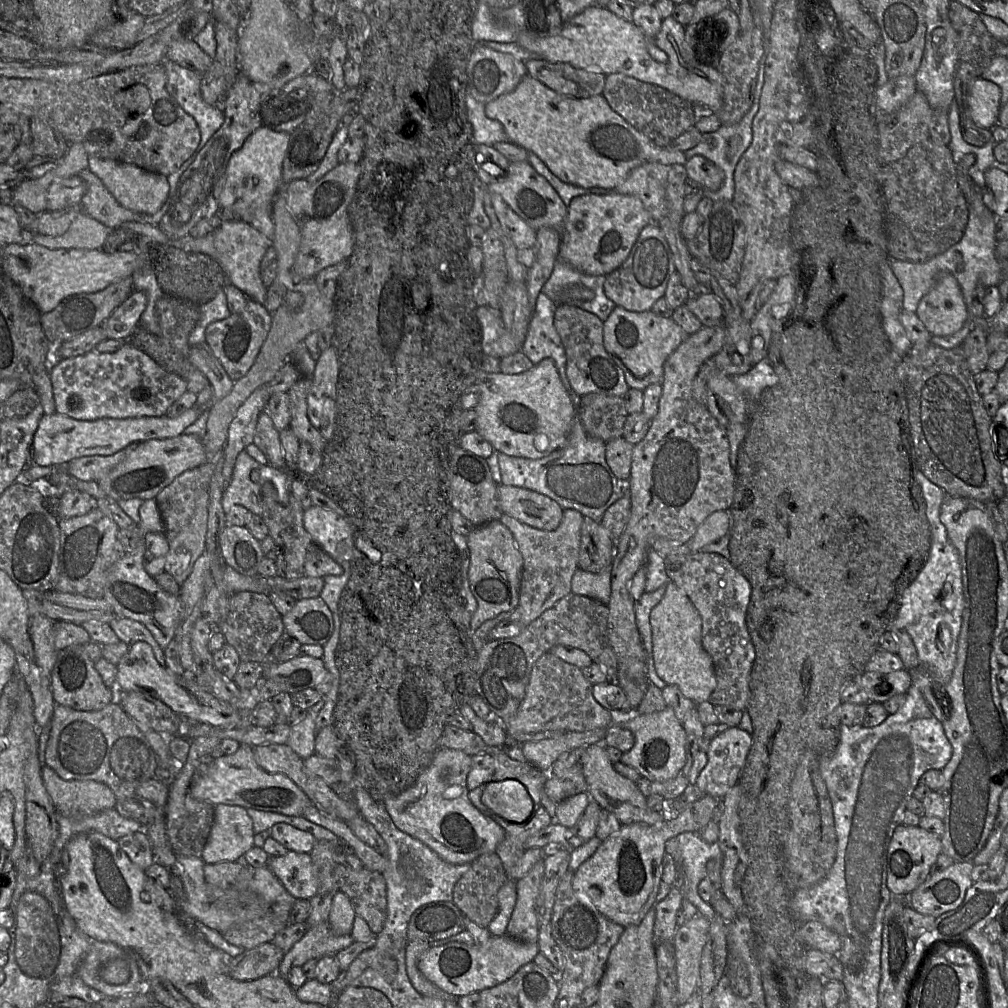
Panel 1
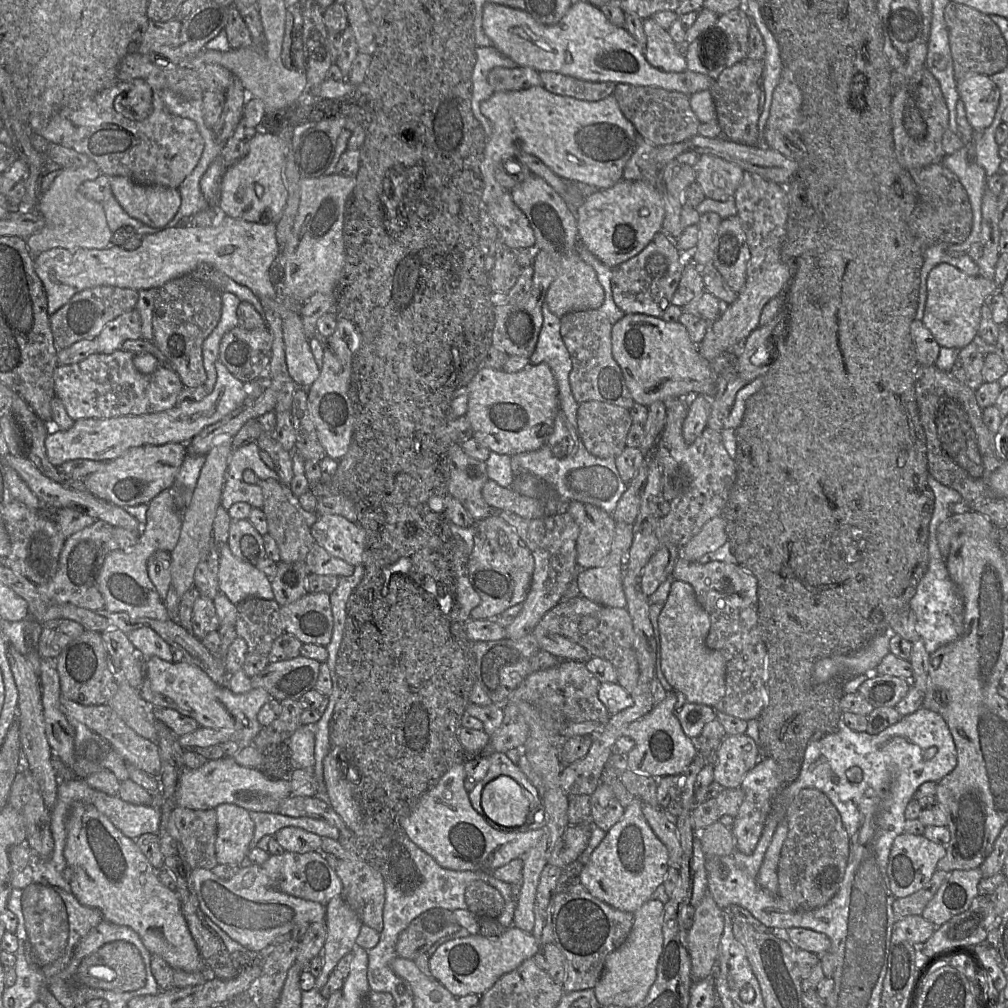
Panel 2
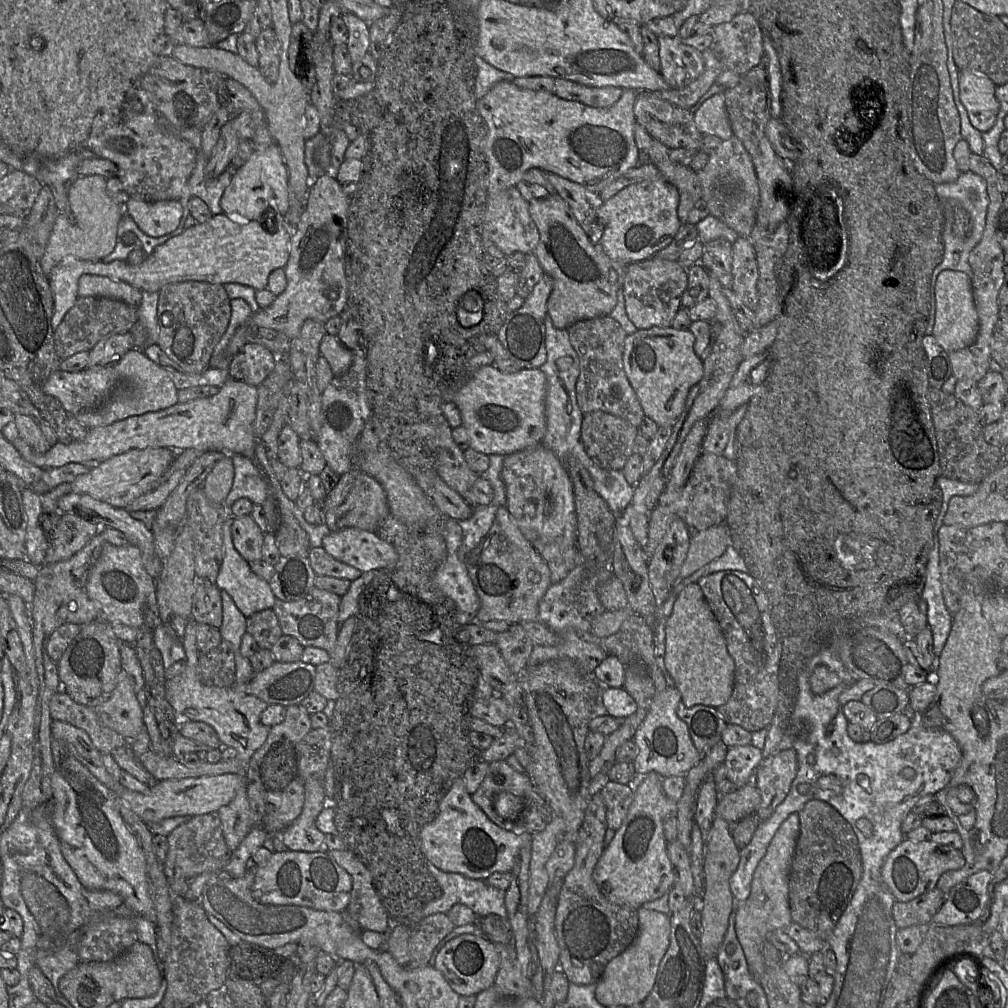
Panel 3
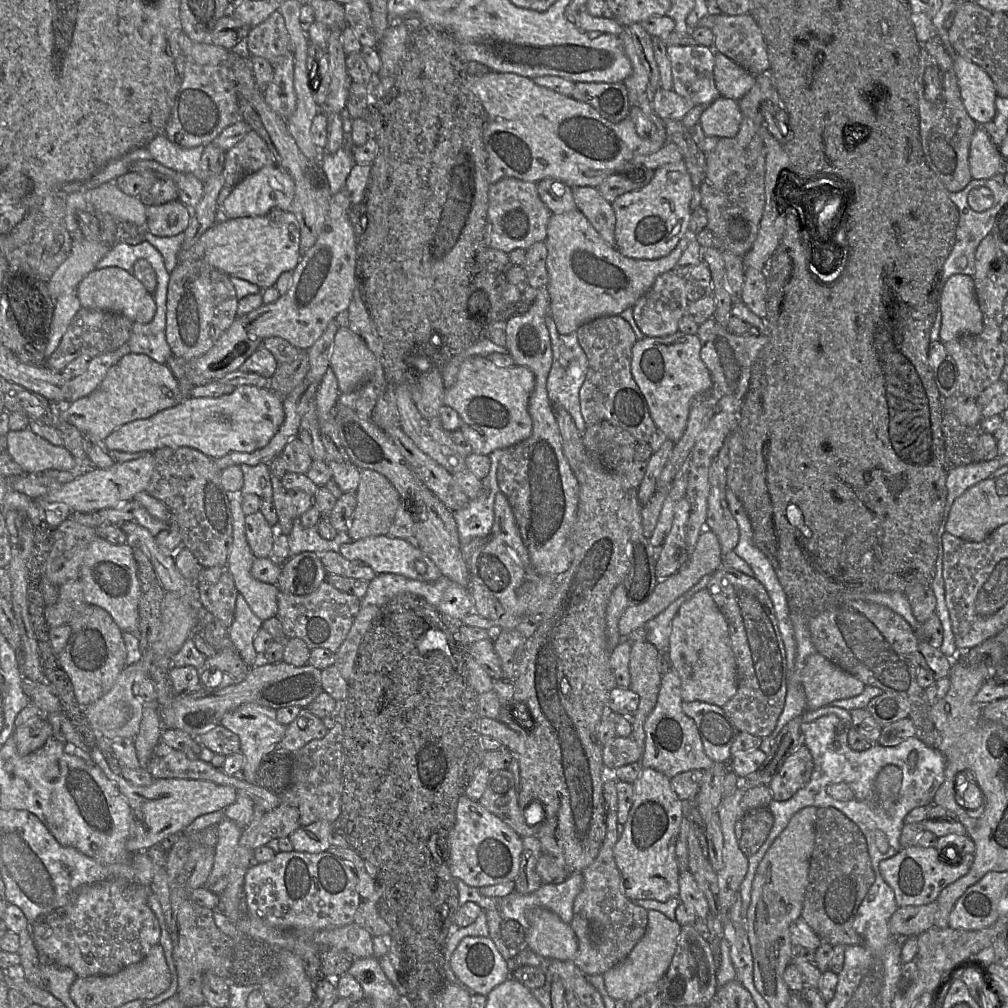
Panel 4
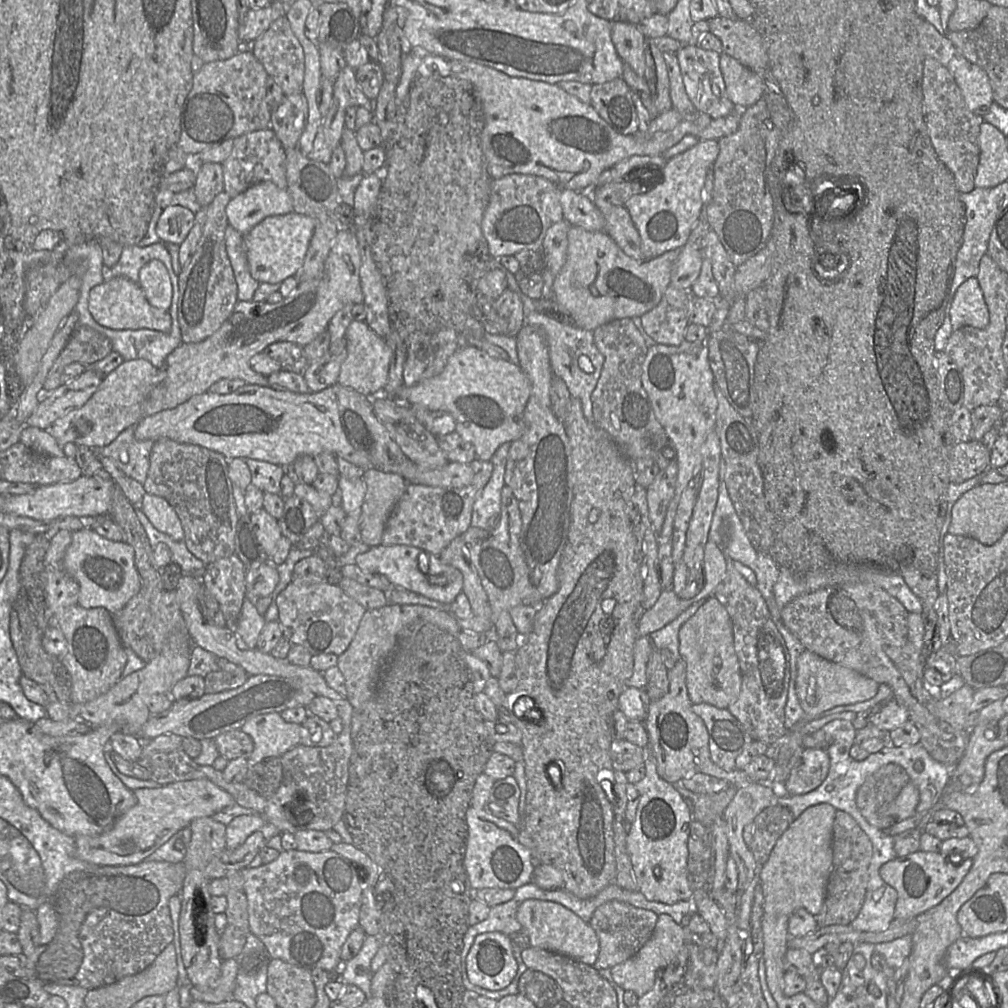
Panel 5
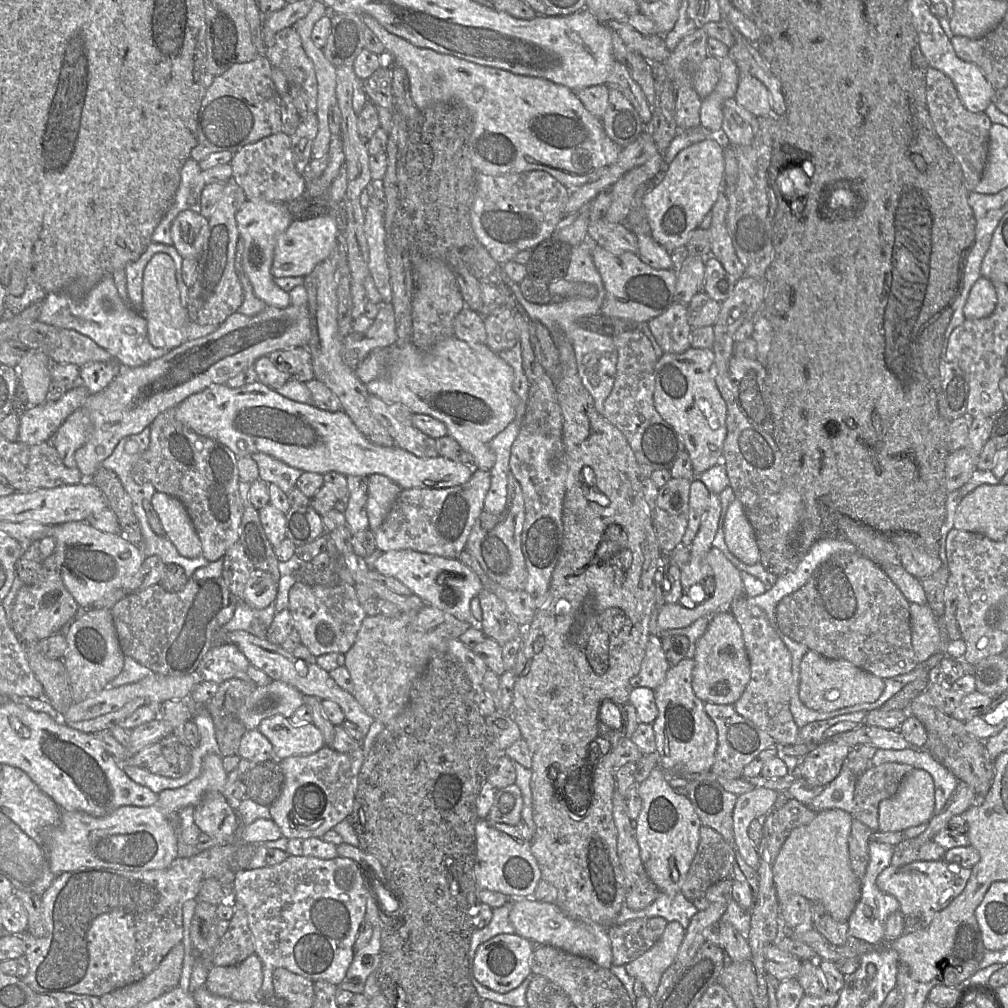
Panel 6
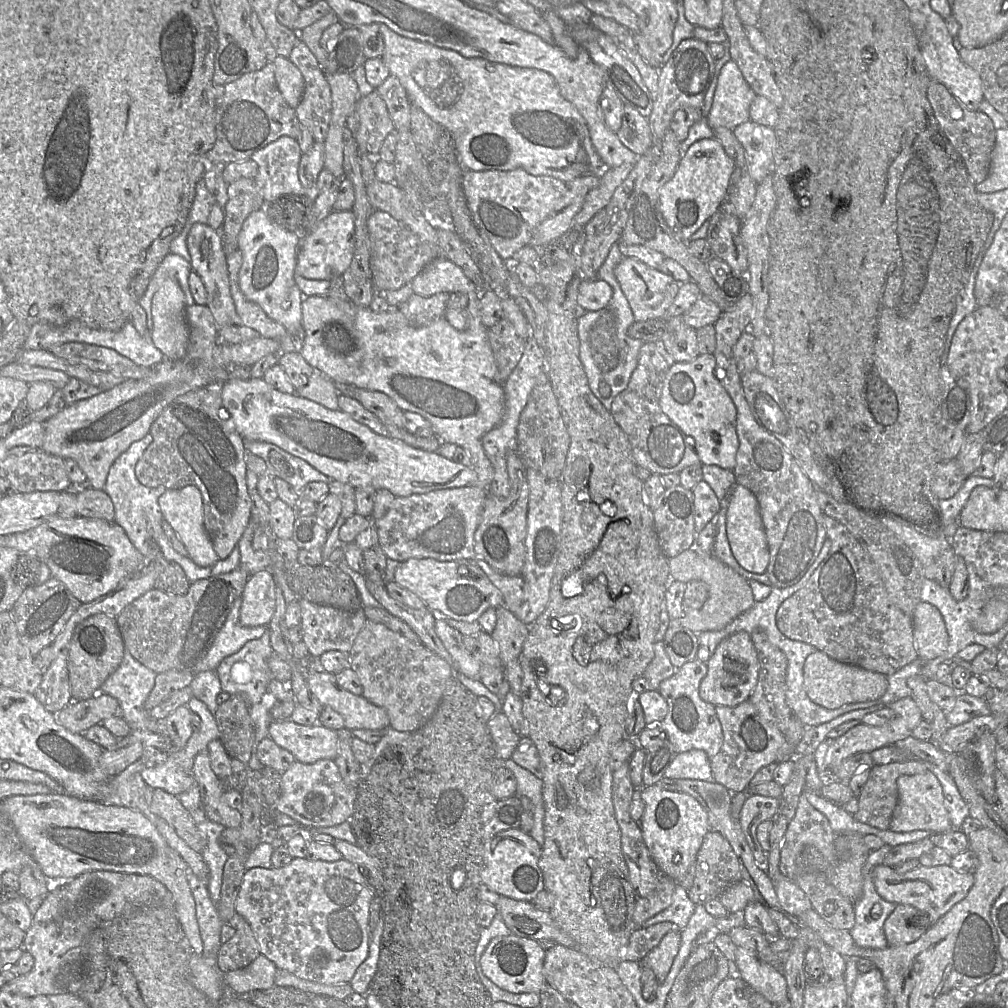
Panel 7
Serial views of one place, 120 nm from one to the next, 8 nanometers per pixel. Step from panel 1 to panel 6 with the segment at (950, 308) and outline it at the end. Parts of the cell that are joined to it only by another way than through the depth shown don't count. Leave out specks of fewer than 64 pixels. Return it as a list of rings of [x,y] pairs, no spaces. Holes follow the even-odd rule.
[[[980,277],[970,290],[964,306],[966,319],[985,318],[992,314],[997,305],[997,294],[992,282]]]

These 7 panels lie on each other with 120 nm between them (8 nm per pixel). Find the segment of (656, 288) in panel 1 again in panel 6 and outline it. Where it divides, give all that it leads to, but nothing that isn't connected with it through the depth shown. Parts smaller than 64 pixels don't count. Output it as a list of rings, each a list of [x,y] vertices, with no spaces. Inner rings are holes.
[[[674,301],[663,314],[647,324],[665,353],[681,354],[692,347],[693,327],[688,320],[688,306]]]

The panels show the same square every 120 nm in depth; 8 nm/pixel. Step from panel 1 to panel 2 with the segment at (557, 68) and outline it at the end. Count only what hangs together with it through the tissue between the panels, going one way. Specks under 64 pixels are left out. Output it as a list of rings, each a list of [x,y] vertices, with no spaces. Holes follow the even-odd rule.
[[[552,71],[540,72],[539,76],[549,92],[584,101],[599,101],[611,96],[616,86],[612,82],[584,81]]]

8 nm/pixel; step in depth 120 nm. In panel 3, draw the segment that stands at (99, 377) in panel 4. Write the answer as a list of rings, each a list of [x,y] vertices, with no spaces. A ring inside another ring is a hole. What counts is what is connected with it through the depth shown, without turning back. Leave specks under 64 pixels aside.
[[[130,332],[105,337],[90,350],[88,366],[113,366],[133,348],[134,338]]]

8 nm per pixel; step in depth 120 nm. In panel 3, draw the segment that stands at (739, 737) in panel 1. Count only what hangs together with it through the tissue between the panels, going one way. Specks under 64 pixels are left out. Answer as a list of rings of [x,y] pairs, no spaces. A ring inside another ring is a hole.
[[[752,744],[729,747],[724,761],[727,779],[740,787],[747,785],[762,761],[762,749]]]

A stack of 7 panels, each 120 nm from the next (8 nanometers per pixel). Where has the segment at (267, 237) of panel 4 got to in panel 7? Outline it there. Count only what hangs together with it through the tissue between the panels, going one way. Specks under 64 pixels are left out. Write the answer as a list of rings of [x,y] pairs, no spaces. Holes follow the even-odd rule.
[[[352,210],[332,211],[312,230],[302,234],[297,252],[295,275],[332,281],[349,268],[355,252],[355,214]]]

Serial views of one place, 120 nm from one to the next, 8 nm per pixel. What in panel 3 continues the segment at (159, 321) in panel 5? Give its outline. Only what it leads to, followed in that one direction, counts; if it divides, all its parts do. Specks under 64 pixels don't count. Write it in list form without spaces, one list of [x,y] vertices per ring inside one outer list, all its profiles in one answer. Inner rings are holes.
[[[84,274],[78,280],[78,297],[108,297],[138,307],[143,292],[123,281],[114,281],[106,276]]]

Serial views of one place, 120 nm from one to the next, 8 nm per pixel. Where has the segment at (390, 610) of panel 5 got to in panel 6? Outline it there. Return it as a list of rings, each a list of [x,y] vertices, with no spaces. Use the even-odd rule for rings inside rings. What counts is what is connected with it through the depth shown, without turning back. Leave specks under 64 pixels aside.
[[[428,604],[417,612],[401,612],[396,617],[366,616],[353,646],[344,654],[344,667],[352,680],[353,697],[374,721],[384,725],[389,723],[407,705],[413,683],[424,673],[433,655],[448,652],[448,641],[459,639],[471,627],[470,623],[460,621],[451,614]]]

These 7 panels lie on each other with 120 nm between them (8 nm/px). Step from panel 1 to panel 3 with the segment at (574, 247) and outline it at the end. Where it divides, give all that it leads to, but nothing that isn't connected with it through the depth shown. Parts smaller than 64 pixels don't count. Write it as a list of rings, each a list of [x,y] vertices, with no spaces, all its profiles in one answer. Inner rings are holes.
[[[662,176],[624,187],[597,211],[597,220],[604,226],[598,245],[610,259],[622,264],[654,256],[671,243],[682,224],[677,215],[678,204],[677,188]]]

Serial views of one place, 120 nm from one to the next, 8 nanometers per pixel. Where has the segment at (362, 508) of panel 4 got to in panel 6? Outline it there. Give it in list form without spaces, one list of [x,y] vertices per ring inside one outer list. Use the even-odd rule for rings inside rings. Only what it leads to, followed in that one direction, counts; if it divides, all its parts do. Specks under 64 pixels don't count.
[[[372,474],[368,477],[367,515],[369,530],[376,531],[391,510],[401,487],[388,477]]]

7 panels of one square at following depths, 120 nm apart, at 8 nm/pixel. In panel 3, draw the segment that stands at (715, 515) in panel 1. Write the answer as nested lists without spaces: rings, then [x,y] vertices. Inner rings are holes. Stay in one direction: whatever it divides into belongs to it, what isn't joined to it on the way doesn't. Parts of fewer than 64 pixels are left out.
[[[724,523],[713,525],[692,535],[687,556],[675,582],[691,576],[703,566],[719,558],[729,544],[729,533]]]

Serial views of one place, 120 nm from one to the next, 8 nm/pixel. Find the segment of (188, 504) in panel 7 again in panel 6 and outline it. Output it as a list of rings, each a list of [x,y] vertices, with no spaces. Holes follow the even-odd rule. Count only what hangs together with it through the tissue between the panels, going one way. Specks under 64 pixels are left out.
[[[156,491],[151,505],[157,512],[166,537],[180,555],[186,558],[202,556],[201,541],[183,503],[168,494]]]

